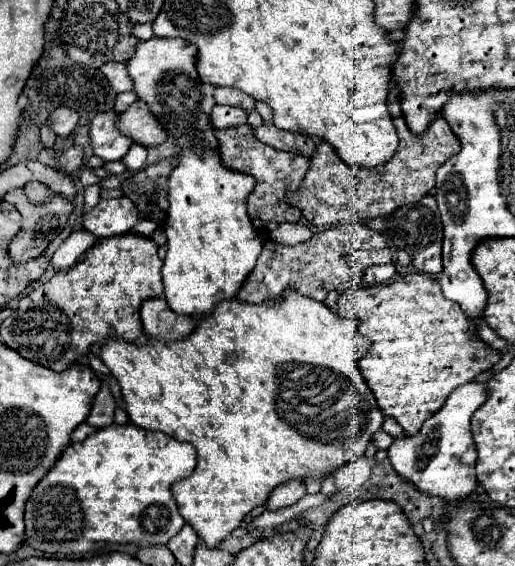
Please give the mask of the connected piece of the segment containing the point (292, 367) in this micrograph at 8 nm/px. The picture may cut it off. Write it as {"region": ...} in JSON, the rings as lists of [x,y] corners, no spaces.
{"region":[[[286,291],[282,301],[270,303],[270,305],[250,305],[250,303],[240,303],[238,299],[222,301],[218,305],[218,309],[212,313],[212,317],[200,319],[194,333],[184,341],[164,343],[164,341],[150,341],[148,339],[146,343],[136,345],[136,343],[126,343],[122,339],[110,339],[102,347],[100,359],[112,371],[112,375],[118,379],[118,383],[122,387],[124,401],[126,401],[128,417],[134,425],[138,425],[142,429],[148,429],[148,431],[166,433],[168,437],[178,439],[178,441],[188,441],[198,449],[198,465],[196,465],[194,473],[190,477],[182,479],[182,481],[176,481],[174,487],[172,487],[172,493],[174,493],[174,499],[178,503],[178,509],[180,509],[180,515],[184,517],[184,521],[188,525],[192,525],[192,529],[198,533],[198,537],[204,541],[206,547],[214,549],[236,527],[240,527],[244,517],[254,507],[264,505],[266,499],[270,497],[270,493],[278,485],[282,485],[286,481],[292,481],[292,479],[306,481],[308,477],[316,477],[316,479],[322,481],[326,475],[332,475],[338,469],[342,469],[344,465],[364,457],[364,451],[366,451],[372,435],[384,423],[384,413],[380,411],[370,387],[366,385],[366,381],[364,381],[364,377],[358,369],[358,361],[362,359],[362,355],[368,349],[370,349],[370,339],[366,339],[360,333],[356,321],[338,317],[324,303],[304,299],[304,297],[296,295],[296,291]]]}

